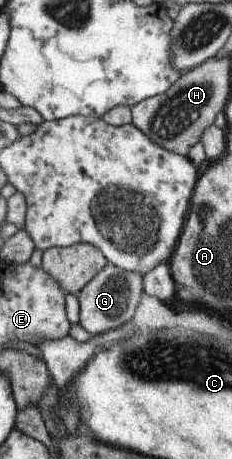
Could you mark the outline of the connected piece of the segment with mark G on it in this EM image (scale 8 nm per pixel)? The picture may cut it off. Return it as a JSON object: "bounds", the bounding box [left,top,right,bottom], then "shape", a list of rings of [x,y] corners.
{"bounds":[76,263,142,335],"shape":[[[108,263],[76,296],[79,302],[79,322],[82,332],[99,335],[130,321],[142,292],[142,275]]]}

